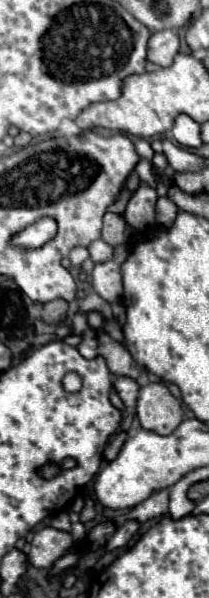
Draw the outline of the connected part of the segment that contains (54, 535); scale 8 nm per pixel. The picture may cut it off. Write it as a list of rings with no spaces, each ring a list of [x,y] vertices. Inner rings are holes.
[[[53,527],[39,529],[31,541],[31,551],[27,555],[29,563],[39,569],[49,569],[57,557],[71,549],[71,545],[71,533],[57,531]]]

